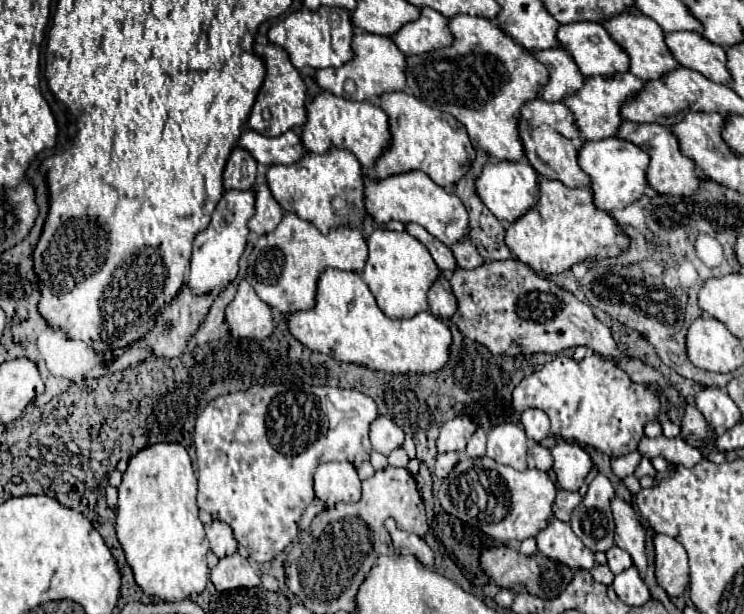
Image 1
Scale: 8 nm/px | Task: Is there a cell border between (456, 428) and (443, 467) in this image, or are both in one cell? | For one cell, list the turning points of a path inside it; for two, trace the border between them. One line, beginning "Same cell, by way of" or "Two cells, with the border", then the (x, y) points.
Two cells, with the border (438, 454), (457, 452), (461, 455)

